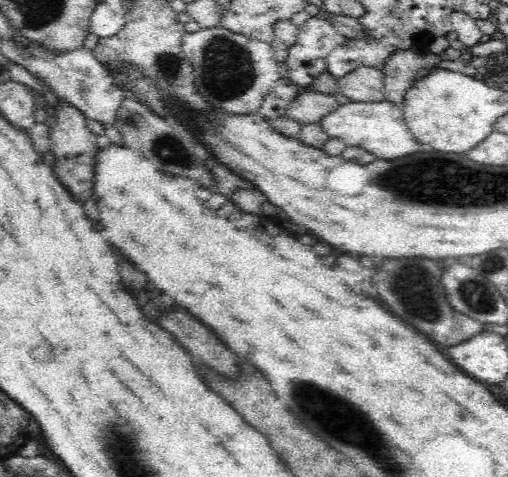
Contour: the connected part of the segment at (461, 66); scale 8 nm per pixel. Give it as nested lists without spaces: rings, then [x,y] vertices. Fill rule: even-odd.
[[[428,46],[422,50],[398,50],[385,60],[382,72],[384,73],[385,99],[396,104],[402,103],[406,91],[412,86],[417,73],[422,68],[452,70],[474,77],[478,70],[471,61],[457,59],[454,61],[442,60],[438,54],[432,54]]]

